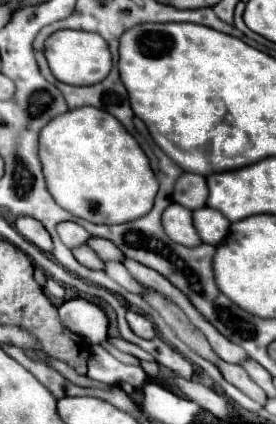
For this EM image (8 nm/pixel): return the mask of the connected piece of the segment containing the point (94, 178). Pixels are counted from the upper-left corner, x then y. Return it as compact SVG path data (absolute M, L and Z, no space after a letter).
M82 106L52 118L38 138L46 188L58 206L92 224L124 224L148 214L158 180L148 156L126 128L104 110Z

